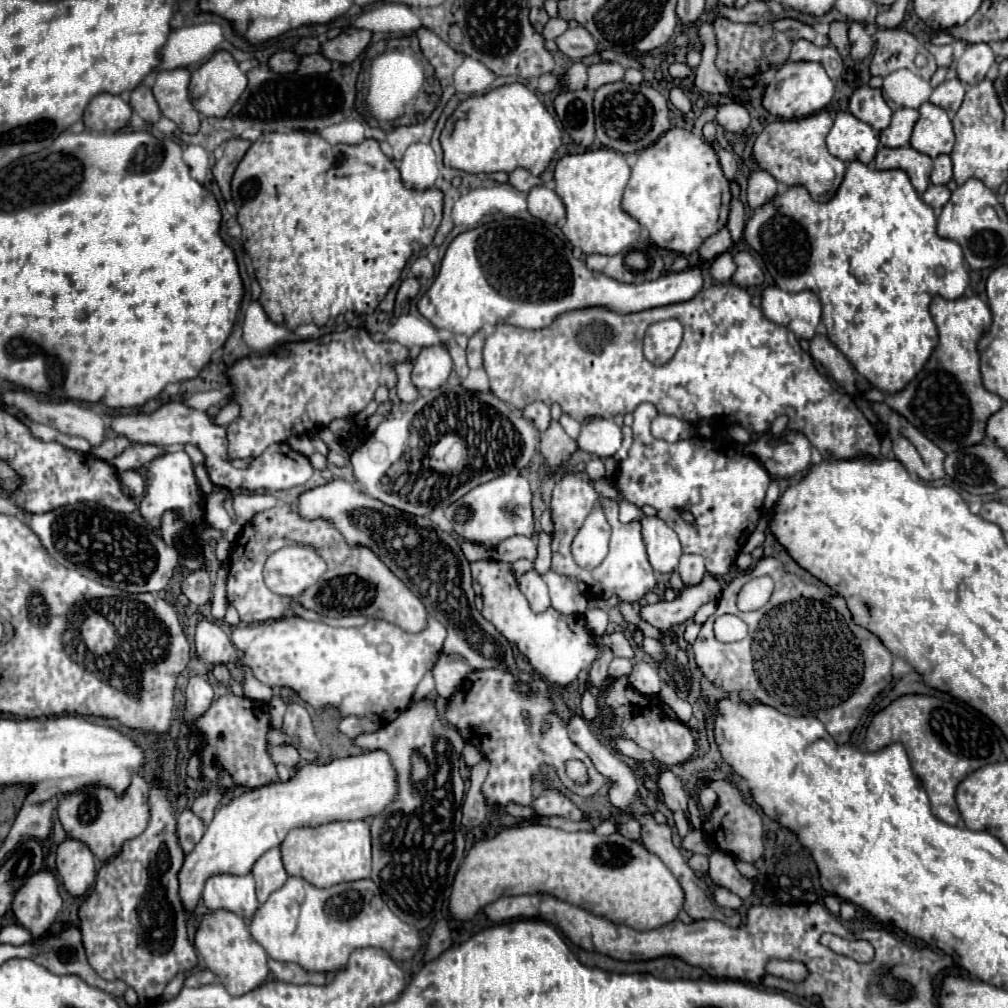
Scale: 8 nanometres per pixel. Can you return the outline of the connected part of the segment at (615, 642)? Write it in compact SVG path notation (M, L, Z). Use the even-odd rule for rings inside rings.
M611 633L611 639L599 637L599 647L603 647L603 643L611 643L611 649L615 651L617 657L625 657L625 659L635 657L635 649L633 649L633 645L629 643L629 639L623 633Z

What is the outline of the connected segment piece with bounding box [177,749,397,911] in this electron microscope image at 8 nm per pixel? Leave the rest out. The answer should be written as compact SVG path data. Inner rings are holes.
M369 751L355 757L335 759L327 765L307 763L283 783L243 791L227 805L215 811L213 821L197 847L185 857L177 875L179 897L187 911L195 911L205 881L213 875L247 875L253 863L269 849L279 847L285 835L295 827L317 827L333 821L353 821L375 817L397 795L395 769L385 751Z

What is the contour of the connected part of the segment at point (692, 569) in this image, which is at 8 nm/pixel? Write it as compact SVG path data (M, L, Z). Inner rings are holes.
M683 555L679 561L679 575L685 585L695 585L699 579L703 579L705 563L701 555Z

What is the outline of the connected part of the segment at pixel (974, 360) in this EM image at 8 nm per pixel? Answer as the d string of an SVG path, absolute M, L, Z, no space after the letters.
M935 295L931 301L931 315L939 331L939 345L915 379L911 379L905 389L891 395L870 389L857 398L887 403L909 423L919 427L919 431L923 431L923 435L927 435L937 447L941 447L945 453L951 453L959 447L981 443L985 439L987 419L1003 405L999 395L983 387L979 373L977 341L991 325L991 311L979 295L961 297L955 301Z

